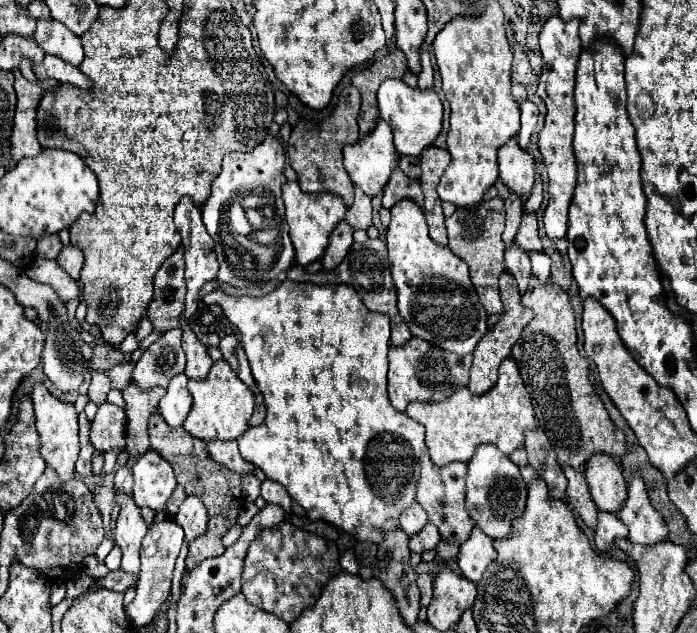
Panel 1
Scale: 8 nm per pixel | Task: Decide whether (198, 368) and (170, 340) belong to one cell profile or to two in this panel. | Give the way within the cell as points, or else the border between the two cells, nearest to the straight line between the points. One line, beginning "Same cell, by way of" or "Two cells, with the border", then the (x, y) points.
Two cells, with the border (179, 327), (182, 329), (183, 332), (183, 336), (181, 339), (181, 347), (183, 348), (187, 360), (186, 369), (183, 371), (183, 373)

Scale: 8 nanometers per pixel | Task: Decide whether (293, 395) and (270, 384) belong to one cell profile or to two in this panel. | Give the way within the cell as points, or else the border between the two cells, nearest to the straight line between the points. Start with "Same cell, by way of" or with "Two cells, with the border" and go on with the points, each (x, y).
Same cell, by way of (284, 385)

